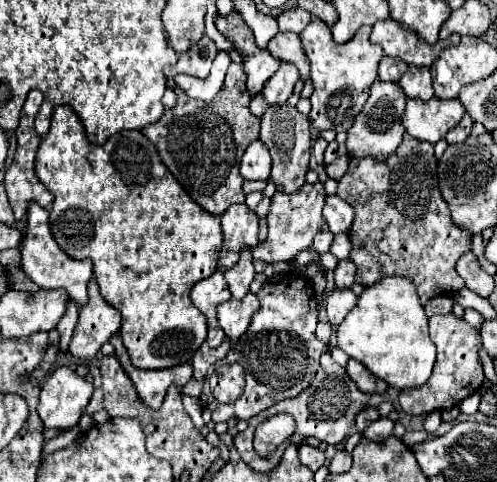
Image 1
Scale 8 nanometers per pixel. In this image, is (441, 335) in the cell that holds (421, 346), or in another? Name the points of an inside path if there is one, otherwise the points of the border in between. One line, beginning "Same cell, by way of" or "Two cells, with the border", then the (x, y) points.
Two cells, with the border (400, 390), (421, 387), (432, 374), (435, 358), (437, 357), (437, 349), (429, 336), (429, 319)

